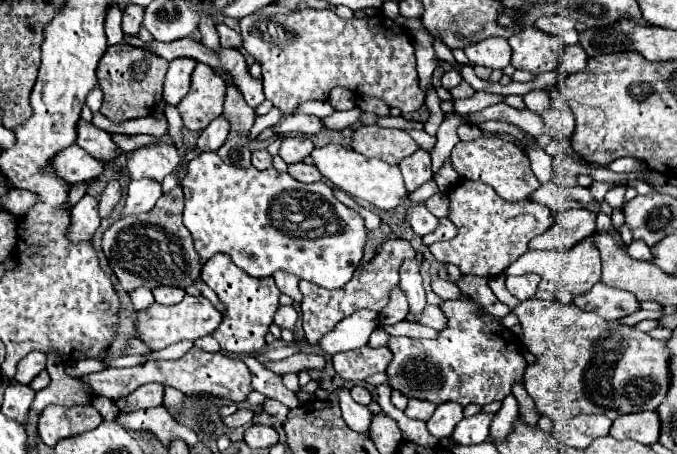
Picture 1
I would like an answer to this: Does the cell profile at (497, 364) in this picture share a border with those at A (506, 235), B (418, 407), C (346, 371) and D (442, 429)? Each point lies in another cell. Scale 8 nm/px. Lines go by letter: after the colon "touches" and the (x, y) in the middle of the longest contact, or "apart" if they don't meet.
A: touches (476, 275)
B: touches (424, 400)
C: touches (391, 357)
D: touches (451, 401)

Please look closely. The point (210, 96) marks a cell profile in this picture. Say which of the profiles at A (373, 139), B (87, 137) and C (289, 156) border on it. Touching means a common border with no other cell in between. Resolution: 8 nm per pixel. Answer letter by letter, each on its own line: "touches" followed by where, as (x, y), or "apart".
A: apart
B: apart
C: apart

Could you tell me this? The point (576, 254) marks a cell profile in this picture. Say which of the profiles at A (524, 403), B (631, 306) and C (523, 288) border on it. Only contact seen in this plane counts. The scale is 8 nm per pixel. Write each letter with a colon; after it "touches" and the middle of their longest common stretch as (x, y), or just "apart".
A: apart
B: touches (588, 291)
C: apart

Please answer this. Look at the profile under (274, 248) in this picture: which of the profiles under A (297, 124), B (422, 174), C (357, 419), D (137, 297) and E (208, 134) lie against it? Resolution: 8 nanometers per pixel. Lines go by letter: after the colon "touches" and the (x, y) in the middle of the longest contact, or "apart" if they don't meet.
A: apart
B: apart
C: apart
D: apart
E: touches (208, 151)

